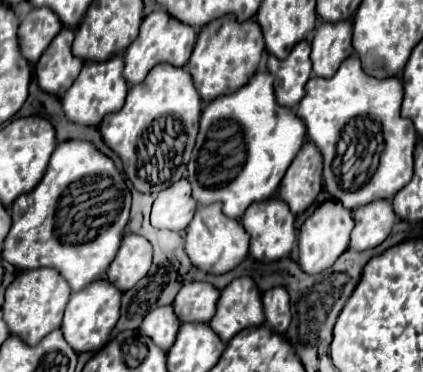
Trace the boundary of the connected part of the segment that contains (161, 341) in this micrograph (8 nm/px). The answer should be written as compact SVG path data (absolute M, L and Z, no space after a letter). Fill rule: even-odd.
M163 305L163 307L155 307L155 311L147 313L147 317L143 319L143 325L141 325L141 333L147 335L159 349L169 351L177 337L179 325L181 325L181 321L175 317L173 307Z

